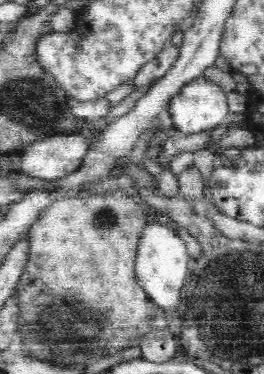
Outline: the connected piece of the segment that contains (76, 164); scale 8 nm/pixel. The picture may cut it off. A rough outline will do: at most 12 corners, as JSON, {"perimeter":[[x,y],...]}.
{"perimeter":[[54,135],[20,151],[24,173],[61,180],[81,166],[82,137]]}

